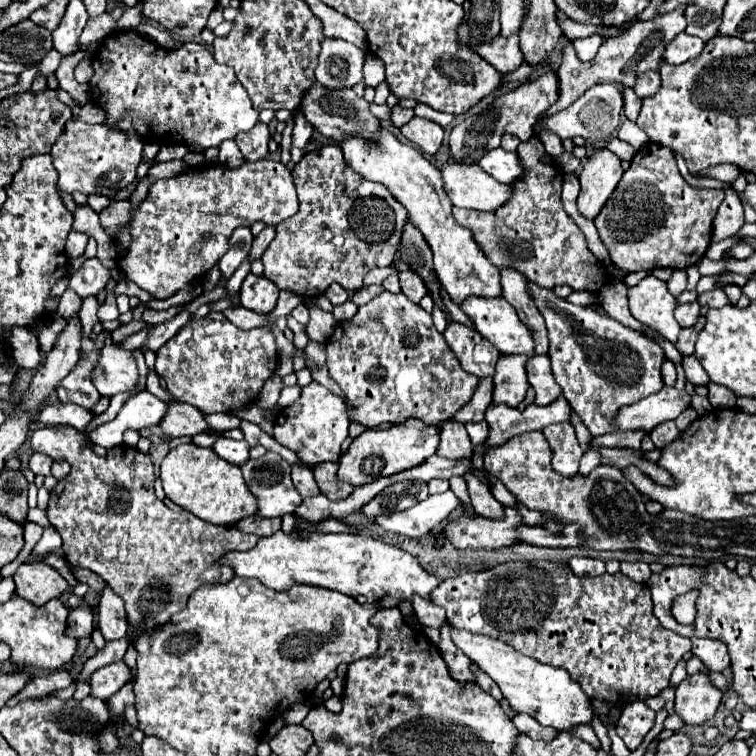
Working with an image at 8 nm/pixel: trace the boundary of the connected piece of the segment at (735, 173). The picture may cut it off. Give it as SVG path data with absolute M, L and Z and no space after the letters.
M717 165L711 167L707 173L701 173L701 177L709 177L709 179L719 179L719 181L729 181L733 183L739 177L739 167L735 165Z

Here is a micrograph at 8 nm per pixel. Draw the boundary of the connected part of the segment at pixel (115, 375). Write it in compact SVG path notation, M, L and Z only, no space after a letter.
M103 347L99 361L91 373L91 381L101 395L115 395L135 389L139 379L133 353L119 347Z

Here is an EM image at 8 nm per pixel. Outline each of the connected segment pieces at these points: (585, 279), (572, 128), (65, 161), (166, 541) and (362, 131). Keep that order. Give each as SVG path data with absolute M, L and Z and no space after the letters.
M537 137L521 143L517 153L519 157L523 157L523 165L527 165L527 177L513 185L511 201L503 205L503 209L495 209L495 213L479 213L453 207L455 221L463 227L473 229L477 245L495 267L511 265L513 269L519 269L519 273L523 273L531 283L537 283L545 289L569 285L573 291L599 293L607 283L605 269L587 249L587 241L581 229L563 209L563 171L555 163L541 161L545 151L543 145L539 145Z
M597 83L591 89L587 89L573 105L557 113L555 117L549 117L543 121L547 129L557 133L561 139L571 137L583 137L589 141L607 141L619 127L619 113L623 107L623 95L615 83Z
M73 117L67 121L65 133L53 145L51 157L59 173L59 191L69 195L81 191L85 195L99 193L105 197L115 197L117 191L125 189L137 177L135 171L143 161L143 141L133 129L117 131L107 125L89 125Z
M71 427L37 429L31 437L33 451L51 455L53 459L67 459L71 473L61 479L51 491L47 517L63 539L65 559L71 567L89 569L105 579L109 587L125 601L127 623L135 631L153 631L173 615L185 609L189 595L205 583L223 583L207 573L219 573L223 565L217 563L229 551L251 549L259 537L241 533L233 525L211 525L187 511L171 511L153 493L153 459L149 453L141 453L129 445L117 445L109 449L105 457L97 457L93 447L85 441L85 435Z
M317 83L317 97L315 97L315 91L305 93L299 109L323 137L333 139L333 141L343 141L347 137L365 137L373 141L373 137L377 137L381 131L381 119L377 119L369 111L369 103L363 97L357 97L353 89L333 89L331 91Z

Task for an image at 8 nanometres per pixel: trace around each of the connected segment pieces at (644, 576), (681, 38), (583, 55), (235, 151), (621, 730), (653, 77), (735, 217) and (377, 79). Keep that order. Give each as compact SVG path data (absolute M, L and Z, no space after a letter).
M621 561L621 573L625 573L631 581L637 581L637 583L645 583L651 575L651 569L647 563L643 561L635 561L635 563L629 563L629 561Z
M679 33L669 45L665 45L661 61L669 63L669 65L681 65L681 63L685 63L689 59L699 57L703 47L705 47L705 41L699 41L699 37Z
M593 35L593 37L585 37L585 39L577 39L573 41L573 47L575 47L575 53L581 61L591 61L599 49L599 45L603 43L603 37L599 35Z
M231 139L231 141L225 141L225 143L219 147L219 163L235 167L235 165L241 165L243 161L245 161L245 159L243 159L243 155L241 155L241 151L239 151L239 147L235 145L233 139Z
M635 701L623 709L617 721L617 735L625 741L629 751L635 751L643 743L645 735L651 731L653 723L655 723L655 713L647 709L643 701Z
M647 71L647 73L643 73L643 75L637 77L637 81L633 85L633 91L637 93L637 97L645 99L645 97L651 97L653 93L657 93L659 85L661 85L659 71Z
M727 188L724 193L725 198L713 221L713 241L723 241L723 239L731 237L745 223L743 205L741 205L736 191L733 188Z
M375 55L367 57L367 65L363 67L363 73L365 73L365 83L369 87L377 87L379 83L385 81L385 65L379 63Z

